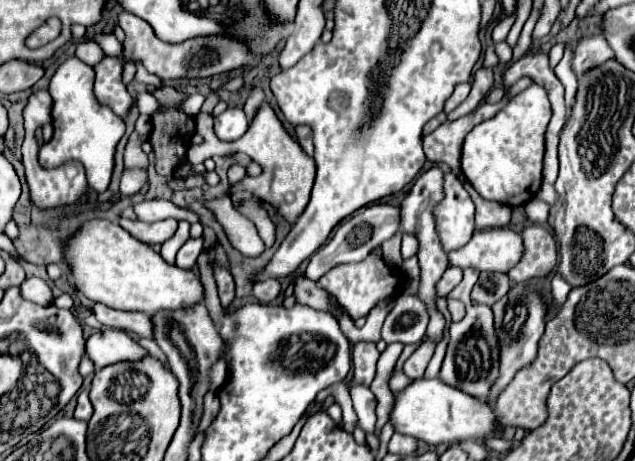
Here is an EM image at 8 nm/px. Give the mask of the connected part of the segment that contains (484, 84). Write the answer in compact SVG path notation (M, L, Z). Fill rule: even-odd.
M484 66L478 68L476 74L474 74L474 82L472 82L472 92L470 92L470 96L468 96L454 112L448 114L448 120L456 120L456 118L460 118L460 116L470 114L470 112L486 98L486 94L488 94L492 88L494 88L494 72L492 72L492 68L484 68Z

